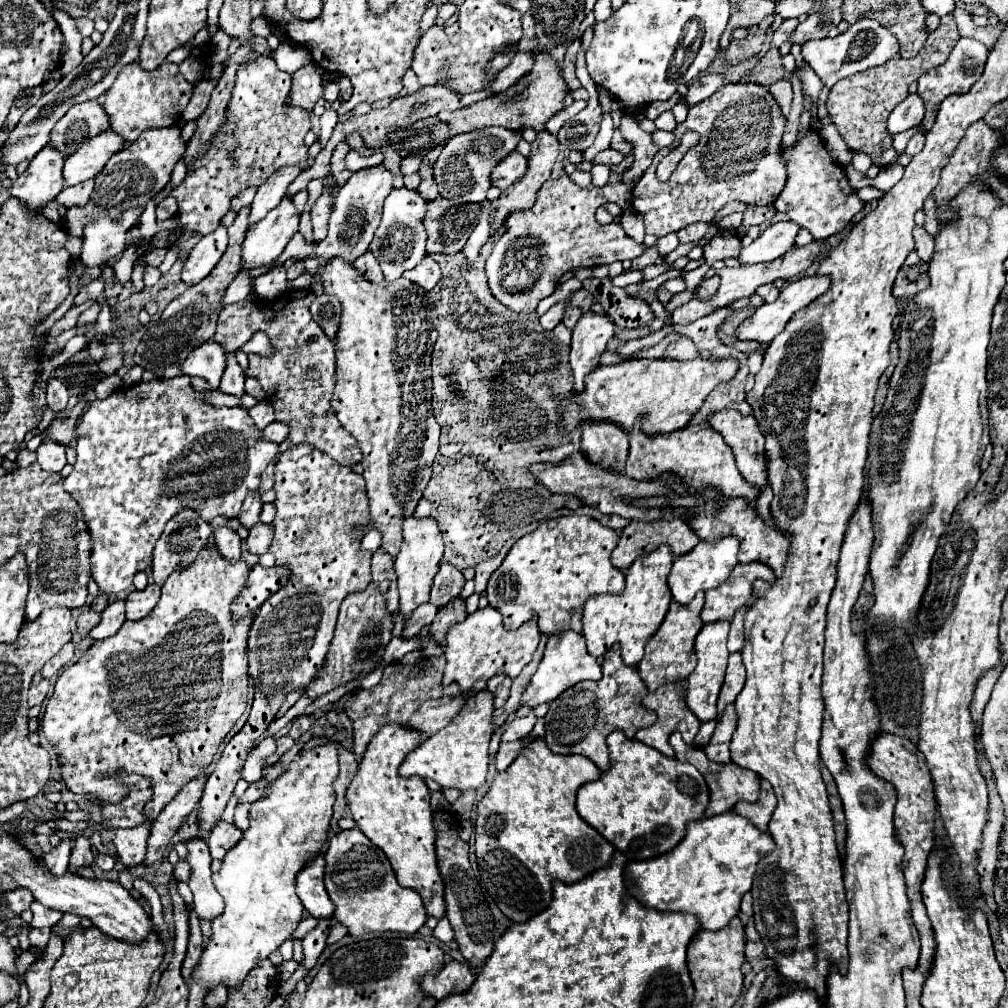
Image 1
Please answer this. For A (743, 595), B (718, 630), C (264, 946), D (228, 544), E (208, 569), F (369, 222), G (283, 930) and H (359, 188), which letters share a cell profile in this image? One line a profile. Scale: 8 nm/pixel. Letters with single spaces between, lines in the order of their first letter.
A
B
C G
D
E
F H

